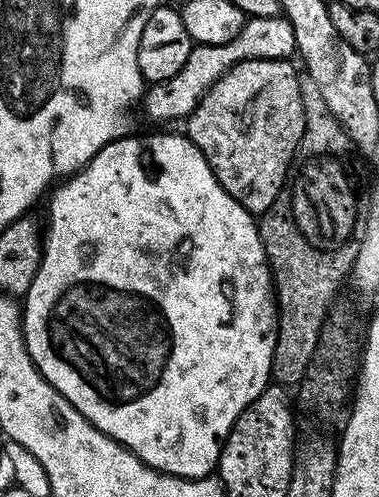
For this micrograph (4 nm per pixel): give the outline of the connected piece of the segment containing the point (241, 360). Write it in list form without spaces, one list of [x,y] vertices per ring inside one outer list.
[[[185,134],[178,135],[134,135],[131,139],[119,137],[113,139],[92,161],[87,163],[81,171],[69,176],[65,180],[63,187],[55,186],[53,188],[54,196],[50,199],[50,224],[44,227],[44,242],[42,244],[42,260],[32,281],[32,285],[26,290],[24,296],[24,306],[22,313],[22,335],[26,338],[26,347],[29,349],[30,356],[34,364],[38,367],[38,372],[43,375],[55,389],[61,393],[82,416],[92,424],[100,433],[112,437],[120,445],[124,445],[133,455],[140,457],[144,465],[152,469],[161,471],[163,475],[175,475],[181,479],[205,479],[215,474],[218,466],[218,458],[222,452],[222,445],[226,438],[230,436],[230,431],[234,428],[234,423],[244,413],[246,406],[271,382],[272,372],[274,370],[274,346],[278,336],[278,312],[276,310],[276,300],[272,290],[272,280],[270,278],[270,264],[266,262],[266,254],[262,248],[262,242],[258,236],[258,224],[255,216],[249,211],[245,211],[232,196],[229,195],[220,185],[220,181],[214,176],[214,171],[208,165],[208,161],[200,153],[200,149],[192,140],[186,138]]]

